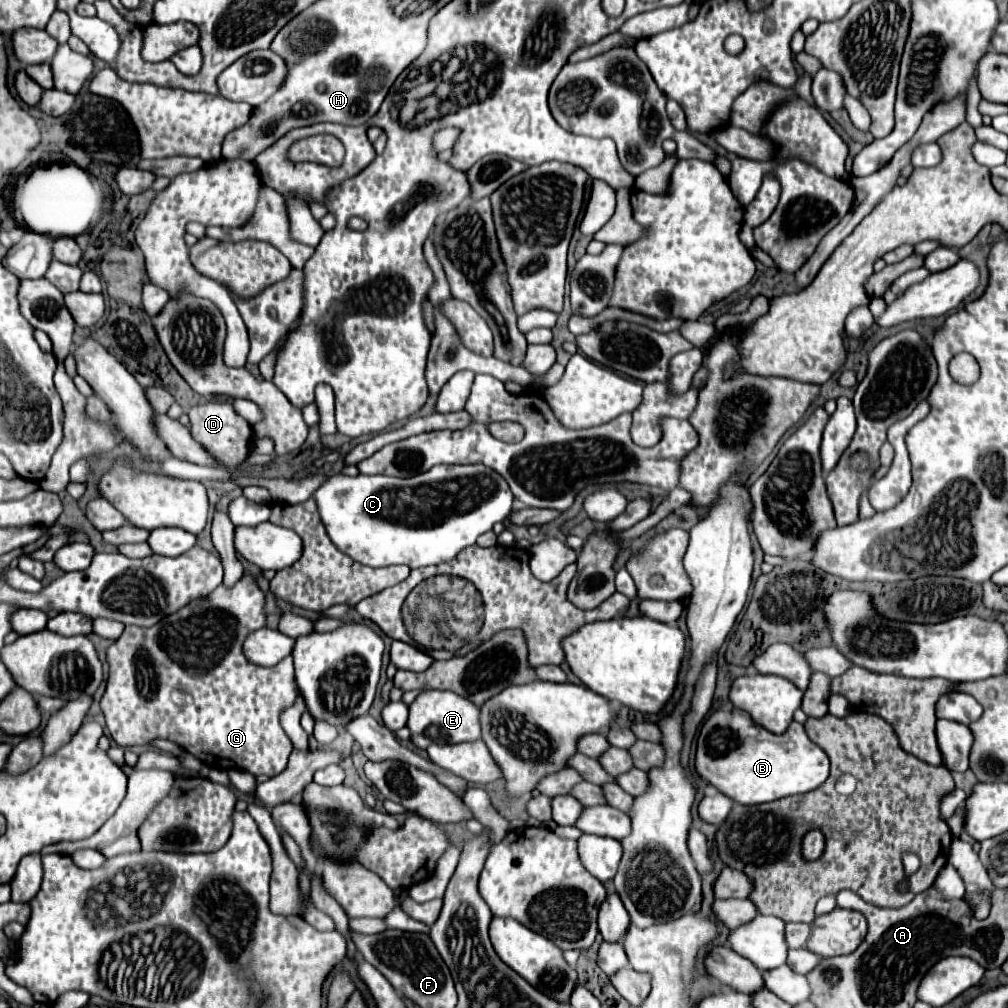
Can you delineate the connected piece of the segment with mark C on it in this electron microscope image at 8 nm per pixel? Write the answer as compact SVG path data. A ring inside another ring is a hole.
M433 466L427 472L415 474L411 478L393 476L331 476L319 490L313 492L317 500L321 520L331 536L333 544L349 554L355 562L367 566L391 566L405 564L409 568L421 568L429 564L441 564L455 558L459 550L475 544L477 536L491 530L495 522L505 522L511 512L511 490L501 474L483 466Z

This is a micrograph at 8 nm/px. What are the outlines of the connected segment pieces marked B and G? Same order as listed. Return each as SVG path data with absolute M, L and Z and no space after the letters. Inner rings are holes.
M735 708L731 712L717 710L703 722L699 738L697 738L695 770L705 782L715 786L721 794L729 796L733 802L763 804L763 802L773 802L773 800L793 796L793 794L805 794L805 792L819 788L829 776L829 758L815 742L809 740L803 724L791 722L791 726L783 734L777 736L777 734L771 734L765 728L757 726L751 720L751 716L747 716L743 710Z
M243 576L231 590L219 586L203 600L195 600L179 612L163 618L157 626L139 628L125 626L121 638L107 648L109 678L101 698L101 712L105 714L111 738L119 746L149 744L157 738L177 742L197 756L203 764L233 770L241 768L257 776L275 776L287 768L287 758L293 750L291 740L279 724L279 712L285 702L295 700L293 658L263 668L251 664L243 652L243 640L253 630L265 628L265 594L259 590L255 578ZM173 692L181 692L185 698L173 698Z

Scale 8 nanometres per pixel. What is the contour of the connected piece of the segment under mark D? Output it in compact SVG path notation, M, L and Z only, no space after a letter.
M209 400L205 404L193 406L189 410L189 430L197 442L213 456L223 462L223 466L239 466L251 450L251 424L243 420L235 410L231 402L217 402Z

